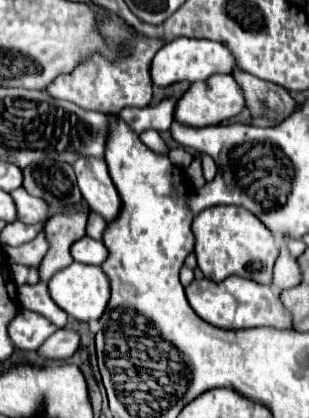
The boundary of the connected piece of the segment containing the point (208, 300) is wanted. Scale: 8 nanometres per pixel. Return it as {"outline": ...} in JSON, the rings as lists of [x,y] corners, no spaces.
{"outline":[[[226,277],[220,283],[210,279],[194,279],[186,287],[186,297],[190,307],[210,325],[220,329],[248,329],[248,327],[276,327],[276,329],[290,329],[292,317],[280,303],[278,295],[268,285],[260,285],[250,279],[242,277]]]}

